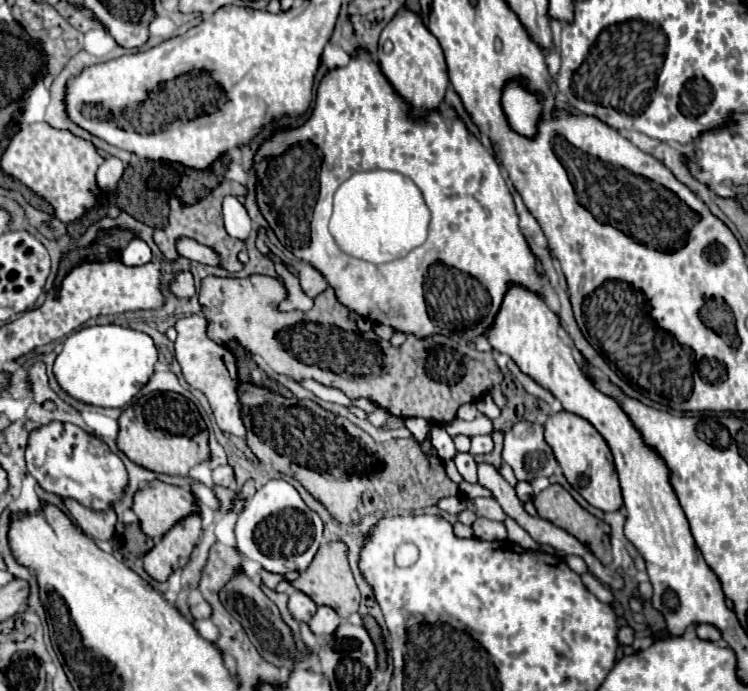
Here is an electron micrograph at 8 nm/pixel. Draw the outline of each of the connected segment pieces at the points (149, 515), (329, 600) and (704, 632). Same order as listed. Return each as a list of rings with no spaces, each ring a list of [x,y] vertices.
[[[156,480],[136,492],[132,510],[140,520],[142,532],[158,542],[176,522],[200,514],[200,504],[188,488]]]
[[[328,542],[324,544],[312,564],[294,580],[294,586],[302,592],[306,592],[318,606],[332,606],[342,618],[348,618],[350,614],[358,612],[360,608],[360,590],[356,586],[356,580],[352,576],[350,564],[348,564],[348,546],[344,542]]]
[[[700,624],[700,626],[698,626],[698,636],[700,636],[702,640],[718,642],[718,640],[722,638],[722,632],[720,632],[716,626],[712,626],[712,624]]]

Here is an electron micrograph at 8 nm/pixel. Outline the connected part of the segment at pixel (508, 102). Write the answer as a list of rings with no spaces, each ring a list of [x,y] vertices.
[[[508,84],[502,94],[502,106],[508,124],[518,134],[528,138],[536,134],[536,122],[542,114],[542,100],[538,100],[534,94],[528,94],[528,90],[518,84]]]

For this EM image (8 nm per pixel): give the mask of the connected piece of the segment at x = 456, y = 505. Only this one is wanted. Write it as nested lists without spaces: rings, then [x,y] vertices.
[[[442,498],[438,502],[438,508],[448,512],[448,514],[458,514],[466,508],[466,500],[464,498]]]

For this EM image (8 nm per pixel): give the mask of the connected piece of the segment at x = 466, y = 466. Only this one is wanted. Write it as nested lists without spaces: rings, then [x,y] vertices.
[[[458,452],[454,456],[454,462],[456,462],[456,468],[466,482],[476,482],[476,462],[474,462],[470,452],[464,452],[464,454]]]

